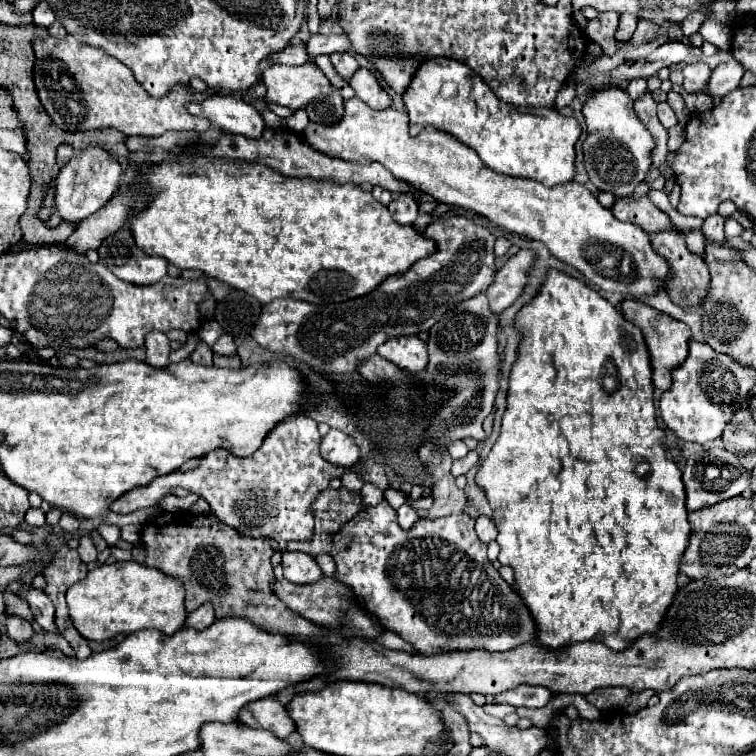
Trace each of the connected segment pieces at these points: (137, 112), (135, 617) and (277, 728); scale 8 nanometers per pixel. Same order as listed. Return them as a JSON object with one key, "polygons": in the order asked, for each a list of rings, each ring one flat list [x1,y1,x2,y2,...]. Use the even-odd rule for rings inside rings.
{"polygons":[[[66,36,64,40,34,40,36,64,34,82,42,106,62,130,82,132,88,128,116,128,126,136,162,136,170,130,194,130,206,132,210,122,206,118,192,116,186,106,190,102,202,102,204,96,188,86,174,88,164,98,150,96,130,72,104,50,76,42]],[[134,560,96,566,84,580,68,588,66,602,74,628,86,640,96,642,114,638,116,634,134,634,150,628,174,634,186,620,182,582]],[[270,696,242,706,238,722,256,730,268,730,278,738,286,738,296,730,292,718,286,712,286,706,282,706,278,700]]]}

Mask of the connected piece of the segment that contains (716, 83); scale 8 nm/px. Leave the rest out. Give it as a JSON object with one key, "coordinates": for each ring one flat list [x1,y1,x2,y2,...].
{"coordinates":[[736,60,720,64,708,82,710,96,720,96,720,98,726,96,728,92,738,88,740,78,742,78,742,66]]}

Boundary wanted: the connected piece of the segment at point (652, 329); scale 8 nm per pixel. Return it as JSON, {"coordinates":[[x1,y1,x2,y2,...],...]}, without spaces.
{"coordinates":[[624,300,622,302,622,314,628,322,632,322,634,326,638,326,644,334,644,340,648,344,650,356,652,356,652,368,654,368,654,386,660,390,668,390,672,388,672,370,678,368,686,356,688,356,688,342,690,342,690,328,688,324,670,318,668,314,640,302,640,300]]}

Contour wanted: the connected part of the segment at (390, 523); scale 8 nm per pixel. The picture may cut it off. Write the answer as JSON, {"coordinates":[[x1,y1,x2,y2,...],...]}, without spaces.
{"coordinates":[[382,500,378,506,372,506,372,508,366,508,366,510,358,512,352,520,348,520,340,526,340,530,334,534,334,544,332,544,330,556,336,562,334,578,338,582,350,586,358,604,366,612,370,612,370,614,374,612,386,630,392,630,392,632,400,634,420,654,422,652,424,654,436,654,436,652,446,652,446,650,474,650,474,648,516,648,516,646,534,642,538,638,538,628,536,628,534,616,528,610,528,606,524,604,524,600,520,598,520,594,514,590,514,586,510,586,498,574,498,570,492,566,490,560,484,558,484,562,480,562,480,558,478,558,478,536,474,532,474,518,468,516,468,514,452,514,452,516,444,516,444,518,436,518,436,520,420,518,410,530,404,530,404,528,400,528,400,524,396,520,396,510,386,500]]}

